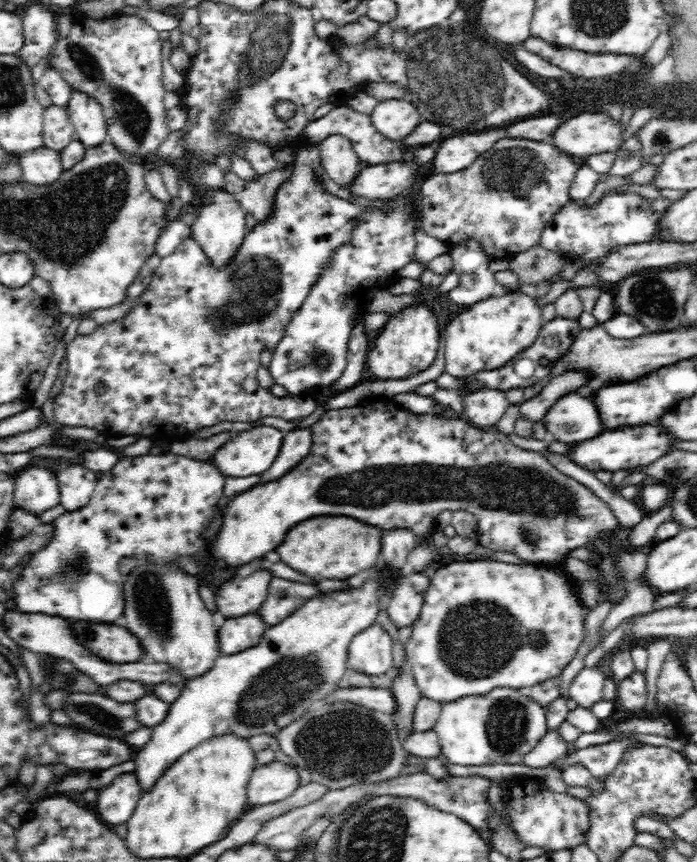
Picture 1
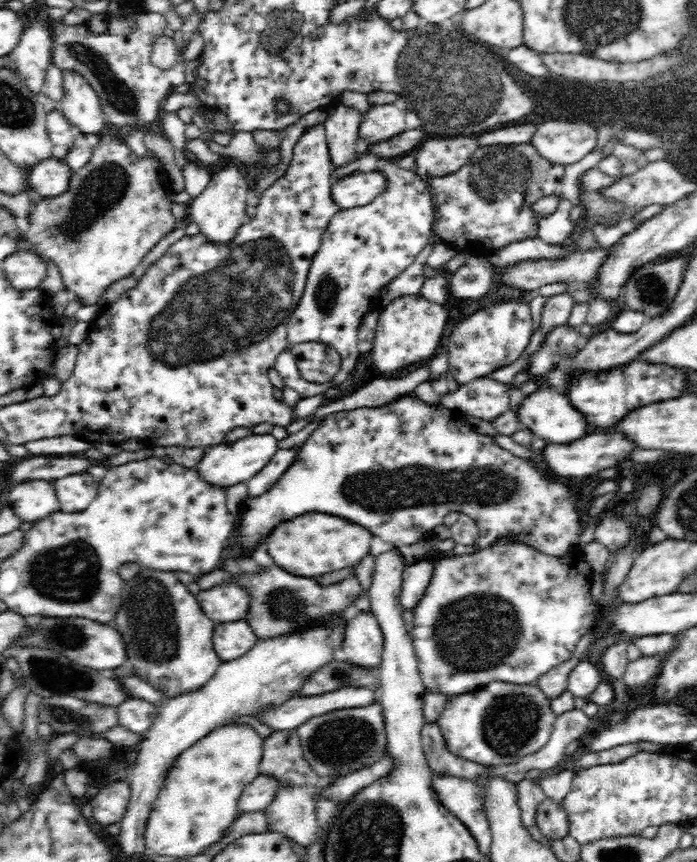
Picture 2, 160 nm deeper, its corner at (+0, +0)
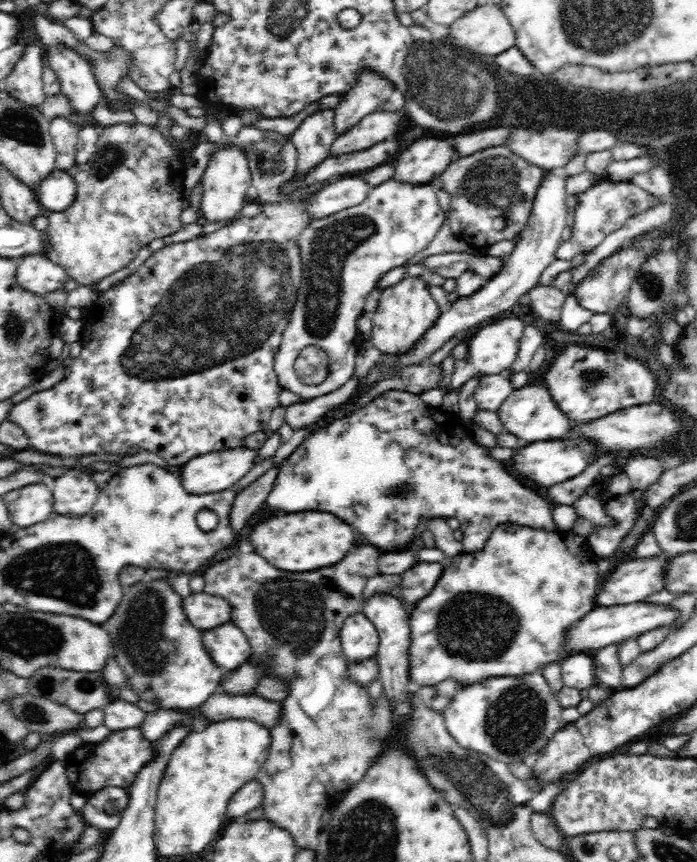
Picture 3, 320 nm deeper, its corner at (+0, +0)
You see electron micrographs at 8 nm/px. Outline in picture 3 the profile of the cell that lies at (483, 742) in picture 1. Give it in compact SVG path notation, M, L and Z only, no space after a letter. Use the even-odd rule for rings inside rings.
M542 671L524 677L491 677L478 683L460 686L443 710L447 730L462 749L485 754L506 764L522 762L528 754L538 754L550 736L566 726L562 720L563 708L558 695L552 692Z

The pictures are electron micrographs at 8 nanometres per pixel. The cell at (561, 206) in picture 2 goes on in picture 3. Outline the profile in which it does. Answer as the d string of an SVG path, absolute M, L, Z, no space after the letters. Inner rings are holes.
M546 171L545 177L542 178L542 181L542 186L539 186L538 194L533 202L532 210L530 210L530 216L528 220L526 220L526 224L522 226L522 230L520 230L515 240L514 250L512 250L512 252L506 257L501 258L502 268L500 268L500 272L494 274L492 278L488 278L484 284L482 284L482 288L474 292L474 294L459 297L458 300L450 303L448 308L440 313L437 322L434 322L434 325L430 326L430 329L422 336L421 340L416 342L408 352L400 354L400 356L386 356L383 360L376 362L374 368L370 368L364 376L360 377L357 391L353 395L354 399L350 399L347 404L352 403L353 400L357 403L362 397L369 393L371 388L374 388L384 379L393 377L398 371L409 366L428 363L429 358L436 351L439 351L446 342L450 341L457 335L465 334L468 329L480 325L481 322L485 321L487 318L492 318L495 314L504 313L505 310L511 309L514 304L524 300L526 292L528 292L532 286L539 284L542 272L544 272L544 270L557 259L556 251L562 243L562 232L564 232L564 228L566 228L566 220L568 220L568 207L566 206L566 198L568 195L565 188L565 179L550 171Z

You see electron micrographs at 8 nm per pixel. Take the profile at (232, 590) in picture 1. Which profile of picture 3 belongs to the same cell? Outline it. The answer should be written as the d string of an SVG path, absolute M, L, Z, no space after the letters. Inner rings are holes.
M204 592L183 598L183 610L186 611L186 618L198 629L208 629L228 623L230 620L230 606L224 598L211 596Z

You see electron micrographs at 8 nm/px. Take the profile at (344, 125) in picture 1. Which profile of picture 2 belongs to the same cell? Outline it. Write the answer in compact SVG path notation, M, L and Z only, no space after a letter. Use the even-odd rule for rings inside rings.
M377 160L377 170L387 182L386 189L370 204L340 210L342 214L334 218L322 250L318 248L312 258L302 298L287 324L288 348L278 355L274 366L285 386L296 390L302 399L339 387L348 380L360 356L358 332L363 316L375 307L380 289L406 270L430 242L436 210L429 185L418 179L416 173L399 168L395 161ZM303 342L324 343L338 351L340 368L330 382L318 384L302 378L291 348Z

